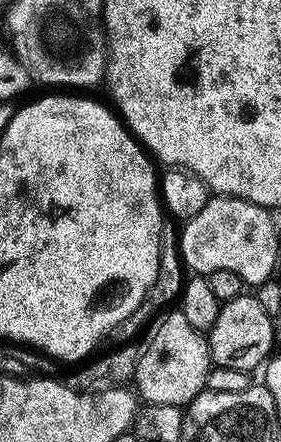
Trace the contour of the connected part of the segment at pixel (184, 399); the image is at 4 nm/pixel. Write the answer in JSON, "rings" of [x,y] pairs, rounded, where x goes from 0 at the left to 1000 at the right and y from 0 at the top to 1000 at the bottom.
{"rings":[[[598,699],[527,733],[509,767],[516,778],[477,860],[480,891],[512,912],[665,923],[683,903],[744,873],[740,837],[762,830],[730,751],[690,744],[641,701]]]}

